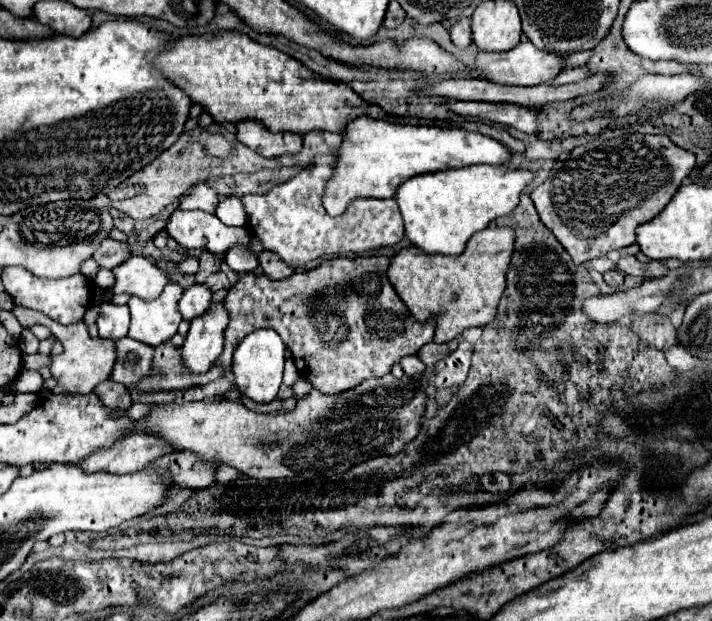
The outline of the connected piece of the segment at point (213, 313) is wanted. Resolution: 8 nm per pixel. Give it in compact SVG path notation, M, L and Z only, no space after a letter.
M222 303L190 323L190 331L182 347L182 365L190 373L206 373L214 365L224 347L226 325L228 315Z

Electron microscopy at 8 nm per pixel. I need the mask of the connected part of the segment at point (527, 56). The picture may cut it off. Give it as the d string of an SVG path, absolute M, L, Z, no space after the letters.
M522 41L520 45L504 53L480 51L476 55L476 65L472 67L472 73L476 77L492 83L502 83L502 85L542 85L542 83L550 85L560 71L562 71L562 57L556 53L540 51L530 41Z

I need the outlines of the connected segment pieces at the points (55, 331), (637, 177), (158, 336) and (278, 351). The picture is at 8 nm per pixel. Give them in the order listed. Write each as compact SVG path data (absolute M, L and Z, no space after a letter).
M14 306L12 312L18 319L19 323L24 327L30 327L34 324L42 324L50 327L52 335L56 339L62 341L64 351L56 357L52 357L50 363L50 373L56 379L56 393L92 393L92 389L106 381L112 373L112 363L114 363L114 343L108 343L106 339L90 339L88 329L84 323L72 323L72 325L60 325L56 321L50 321L50 318L42 314L22 306Z
M620 135L612 139L596 137L592 143L580 145L566 153L566 157L556 159L548 179L538 185L530 197L542 223L554 233L576 265L590 261L594 257L606 255L608 251L628 247L636 243L636 227L654 219L676 195L682 181L694 169L696 155L688 149L678 147L666 135Z
M168 283L160 297L154 301L142 301L130 297L130 331L128 337L138 339L146 345L158 347L176 335L180 325L180 313L176 311L176 303L182 297L182 287L178 283Z
M256 329L252 331L234 351L232 373L236 377L236 387L242 395L256 403L270 403L278 397L278 389L282 385L282 371L284 371L284 351L286 345L282 343L280 335L272 329Z

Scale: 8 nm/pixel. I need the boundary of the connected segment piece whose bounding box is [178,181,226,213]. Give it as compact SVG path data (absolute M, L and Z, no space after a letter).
M200 181L192 187L192 193L188 193L186 197L182 197L180 201L180 209L202 209L208 213L214 213L218 203L224 201L224 195L218 195L206 181Z

